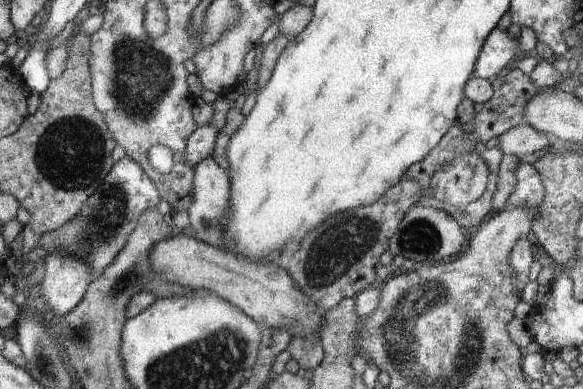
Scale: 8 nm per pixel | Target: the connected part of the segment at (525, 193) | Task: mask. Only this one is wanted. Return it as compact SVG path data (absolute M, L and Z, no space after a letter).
M520 163L515 172L517 183L507 200L506 208L525 206L539 207L544 200L545 190L533 165Z

